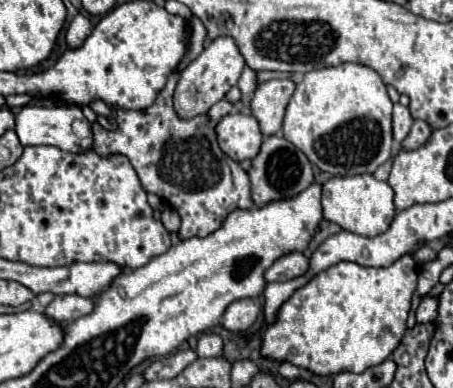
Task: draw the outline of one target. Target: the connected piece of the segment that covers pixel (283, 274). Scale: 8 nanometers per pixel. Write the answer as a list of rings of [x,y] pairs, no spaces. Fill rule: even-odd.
[[[290,252],[282,258],[278,258],[272,268],[266,270],[266,282],[278,282],[282,278],[282,282],[286,280],[294,280],[298,276],[304,276],[308,268],[308,258],[302,252]]]

